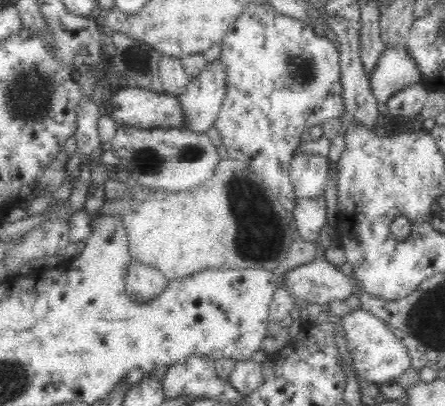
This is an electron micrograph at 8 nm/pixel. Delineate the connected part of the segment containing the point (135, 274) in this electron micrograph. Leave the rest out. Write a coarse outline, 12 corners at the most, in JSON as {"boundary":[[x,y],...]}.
{"boundary":[[131,261],[124,278],[127,295],[141,304],[155,300],[167,277]]}

